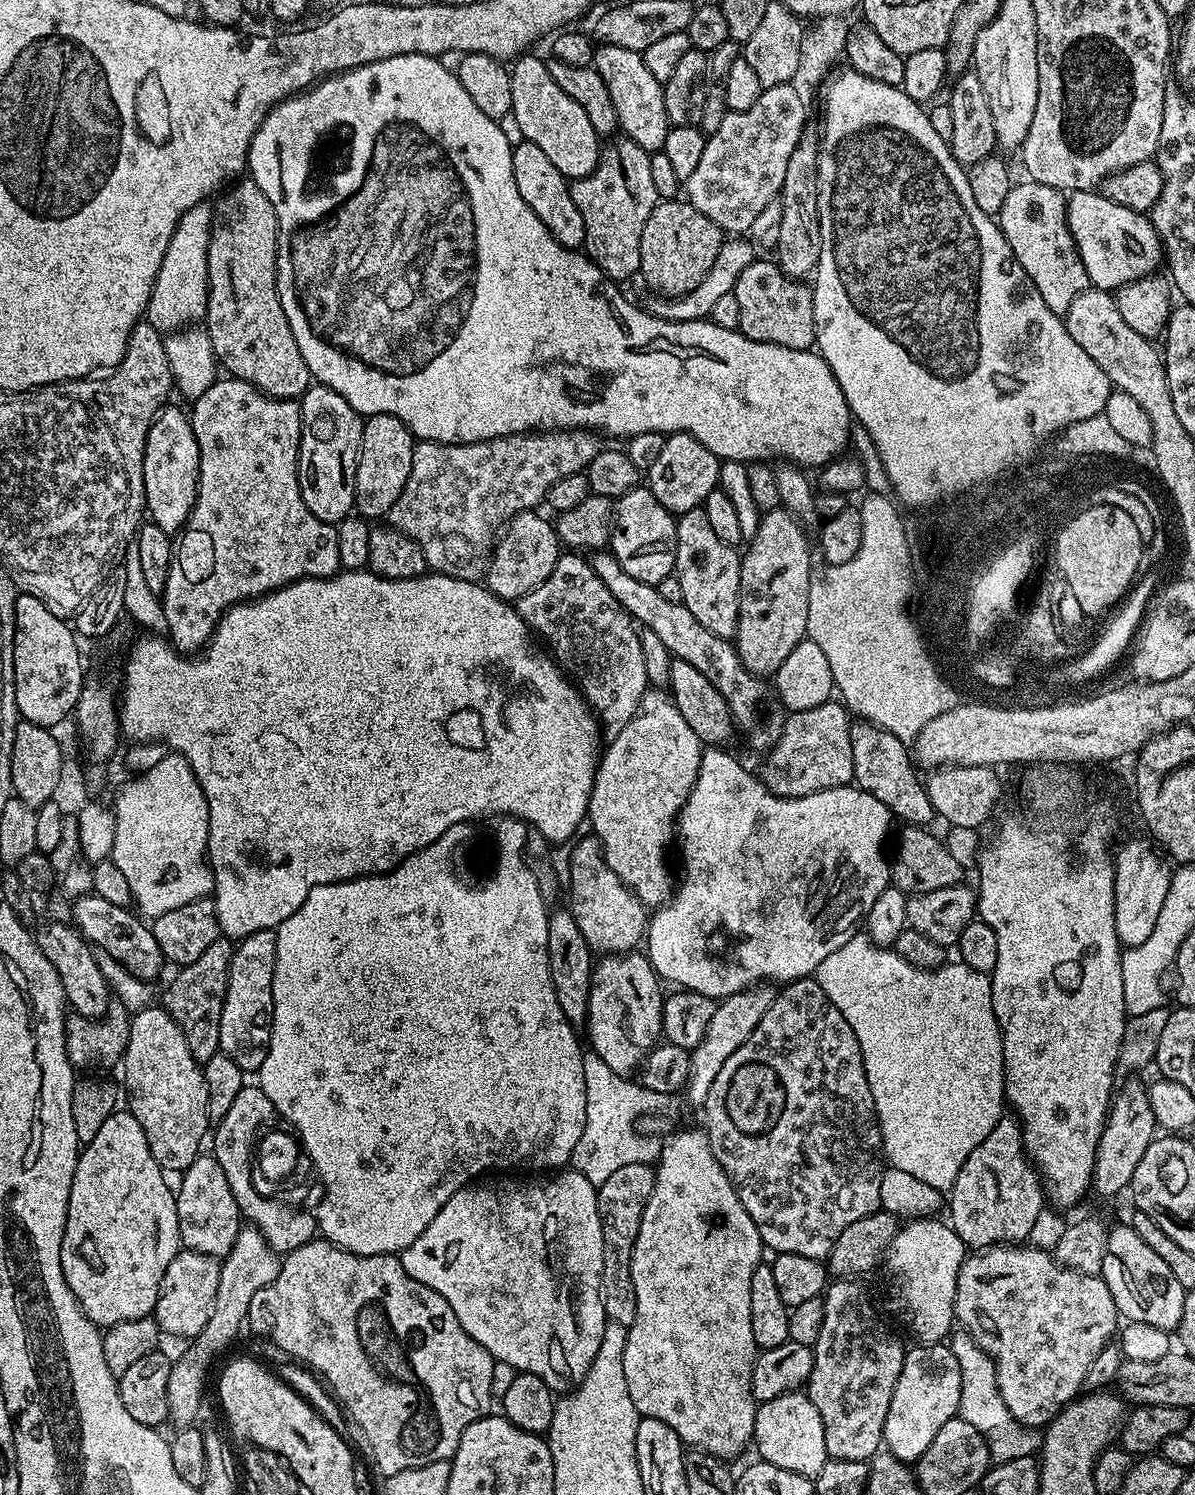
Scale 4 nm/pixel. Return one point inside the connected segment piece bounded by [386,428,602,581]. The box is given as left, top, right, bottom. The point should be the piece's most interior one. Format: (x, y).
(456, 495)

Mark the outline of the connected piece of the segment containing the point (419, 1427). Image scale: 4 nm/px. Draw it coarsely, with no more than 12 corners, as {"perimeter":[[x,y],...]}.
{"perimeter":[[313,1238],[247,1327],[381,1477],[451,1460],[496,1361],[399,1255]]}

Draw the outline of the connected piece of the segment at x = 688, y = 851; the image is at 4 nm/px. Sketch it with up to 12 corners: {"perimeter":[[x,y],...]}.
{"perimeter":[[701,751],[661,981],[811,977],[890,884],[884,804]]}

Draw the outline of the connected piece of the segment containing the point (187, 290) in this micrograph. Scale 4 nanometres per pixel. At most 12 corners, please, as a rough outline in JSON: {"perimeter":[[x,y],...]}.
{"perimeter":[[211,199],[182,214],[146,313],[171,334],[208,311]]}

